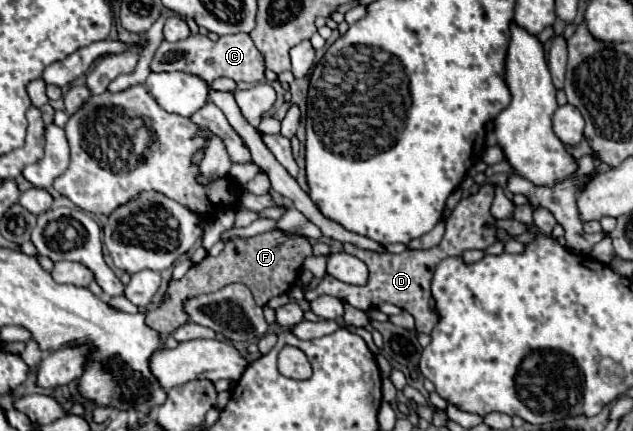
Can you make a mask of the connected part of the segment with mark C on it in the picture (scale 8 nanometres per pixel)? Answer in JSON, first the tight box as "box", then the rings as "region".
{"box":[150,33,264,83],"region":[[[248,33],[224,35],[216,41],[202,35],[190,35],[188,39],[176,43],[162,41],[154,53],[150,71],[182,71],[188,75],[196,75],[206,83],[212,83],[220,77],[264,77],[264,61]]]}

